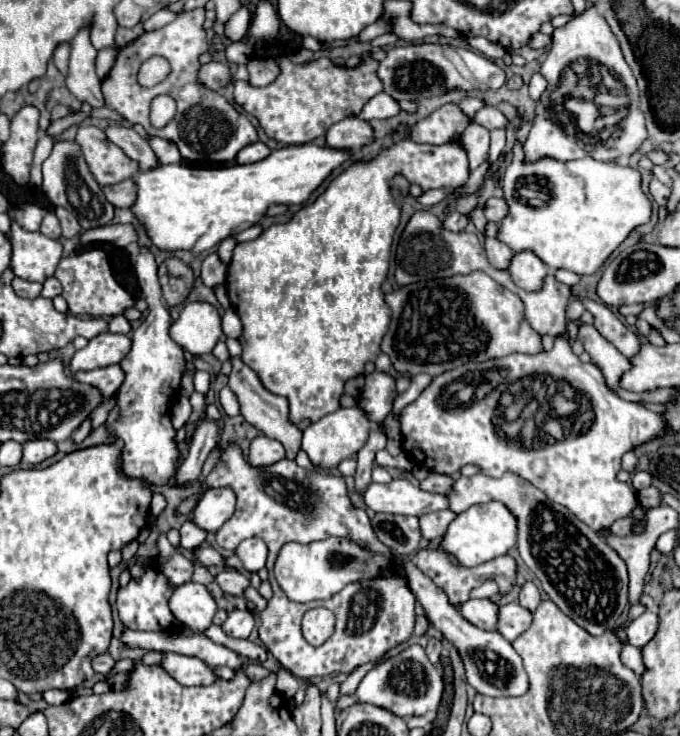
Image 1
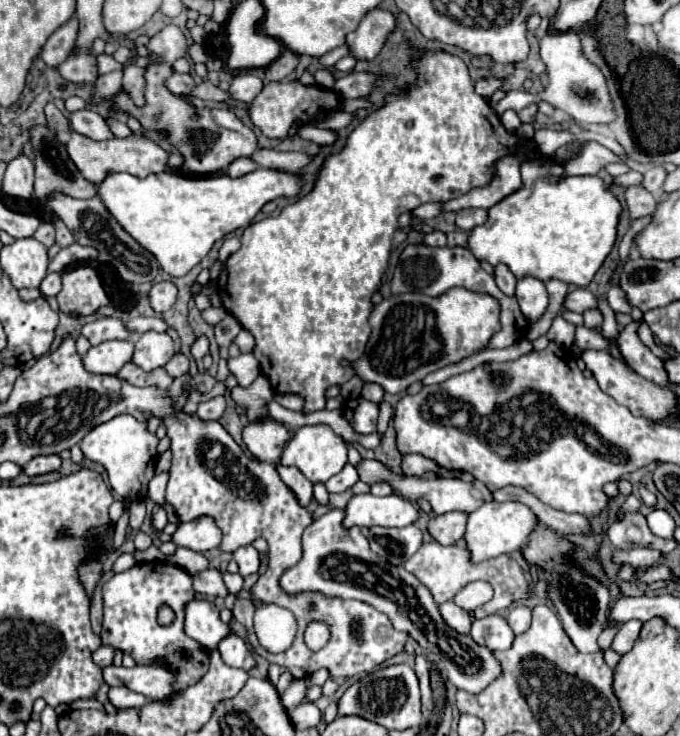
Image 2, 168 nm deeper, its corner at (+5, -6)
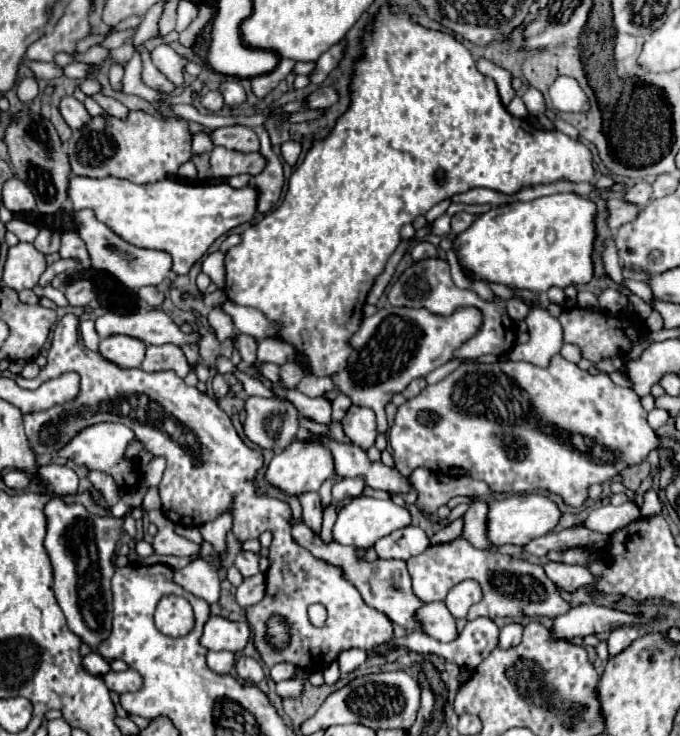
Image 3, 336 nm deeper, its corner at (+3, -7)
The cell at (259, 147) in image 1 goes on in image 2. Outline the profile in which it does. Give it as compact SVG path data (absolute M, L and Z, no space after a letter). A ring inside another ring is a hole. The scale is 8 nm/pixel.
M244 157L244 159L236 159L236 161L230 165L228 175L230 175L230 177L242 177L242 175L252 173L252 171L256 171L256 169L258 169L258 165L256 165L252 159Z

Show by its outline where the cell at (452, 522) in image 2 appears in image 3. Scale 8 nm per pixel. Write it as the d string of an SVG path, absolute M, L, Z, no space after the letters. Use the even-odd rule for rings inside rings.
M476 500L470 504L466 514L462 516L464 528L460 538L468 540L474 548L486 548L486 500Z

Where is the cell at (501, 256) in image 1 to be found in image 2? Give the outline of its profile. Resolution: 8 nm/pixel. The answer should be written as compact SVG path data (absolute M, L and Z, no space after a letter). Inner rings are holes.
M498 265L498 267L494 267L494 271L496 271L496 283L498 283L498 287L500 287L500 291L504 293L504 295L514 295L514 291L516 291L516 277L508 271L508 267L504 267L504 265Z

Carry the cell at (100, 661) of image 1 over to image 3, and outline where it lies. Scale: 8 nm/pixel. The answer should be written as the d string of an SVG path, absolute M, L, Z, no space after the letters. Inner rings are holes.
M126 670L126 672L108 672L102 676L106 686L110 690L116 690L118 694L124 694L124 692L136 692L142 688L142 676L136 672L136 670Z

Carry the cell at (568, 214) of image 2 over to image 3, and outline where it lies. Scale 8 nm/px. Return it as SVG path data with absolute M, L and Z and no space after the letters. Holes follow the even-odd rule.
M552 194L542 196L532 202L512 202L504 206L490 208L488 212L480 214L476 222L462 234L456 236L454 248L456 256L466 270L472 270L478 280L498 282L510 288L524 288L534 294L546 292L552 286L566 288L566 286L582 286L588 284L594 276L594 240L596 240L596 202L576 194Z

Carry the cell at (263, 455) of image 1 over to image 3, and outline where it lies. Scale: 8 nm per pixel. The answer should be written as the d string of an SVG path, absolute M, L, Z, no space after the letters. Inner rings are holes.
M248 396L244 410L244 432L260 448L288 448L294 442L298 434L298 410L292 402Z

